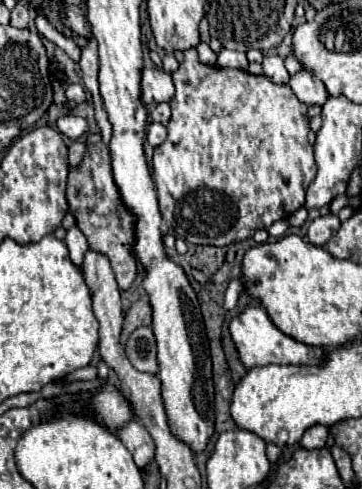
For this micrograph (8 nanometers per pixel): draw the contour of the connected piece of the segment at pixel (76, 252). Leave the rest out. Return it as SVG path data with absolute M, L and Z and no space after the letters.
M72 226L68 232L66 232L66 238L64 238L68 250L70 250L70 260L76 264L76 266L82 266L82 256L86 254L88 250L88 242L86 242L86 236L82 234L82 230L78 226Z

